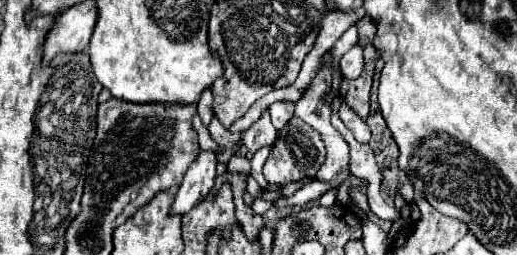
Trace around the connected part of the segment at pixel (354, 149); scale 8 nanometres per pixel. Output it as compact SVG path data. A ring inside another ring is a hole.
M331 113L331 123L333 127L341 133L341 137L347 141L349 145L349 171L355 177L361 177L367 181L367 199L369 199L369 207L371 211L379 217L379 219L389 219L389 221L399 221L401 215L395 207L387 205L381 197L381 169L375 163L375 155L373 149L365 143L357 143L355 137L349 133L349 129L341 123L337 113Z

